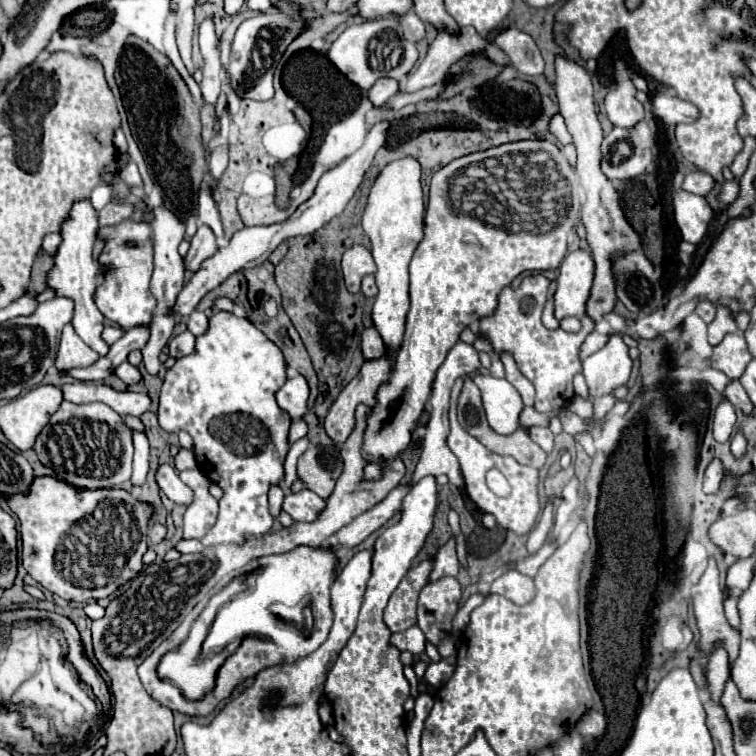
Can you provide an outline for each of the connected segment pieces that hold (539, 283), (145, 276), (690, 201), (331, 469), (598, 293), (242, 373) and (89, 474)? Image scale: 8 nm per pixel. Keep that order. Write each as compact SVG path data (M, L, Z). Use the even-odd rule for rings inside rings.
M543 274L525 276L517 288L505 286L499 294L499 300L497 300L499 304L495 312L479 320L479 330L485 332L485 336L491 340L495 352L501 352L501 350L513 352L521 374L533 382L537 390L533 408L537 412L549 412L553 408L559 408L561 404L569 406L569 402L575 396L573 376L581 372L581 360L579 360L581 344L587 338L587 334L595 330L595 322L587 314L581 316L579 332L545 328L541 322L541 312L547 300L547 288L549 288L549 280Z
M125 220L119 226L101 228L99 236L105 238L105 250L101 254L103 264L111 264L111 272L105 274L105 282L97 288L95 304L101 310L101 314L121 328L129 330L135 326L145 326L151 322L153 308L155 308L155 296L149 290L149 280L153 272L153 244L151 244L151 228L145 222L131 222ZM133 240L137 246L127 246L127 242Z
M677 190L673 196L673 212L683 240L699 244L707 234L707 226L713 218L713 208L709 202L703 196Z
M315 446L299 458L297 474L309 490L327 500L335 488L337 478L343 472L343 460L337 446Z
M557 58L555 70L557 70L555 90L557 90L559 110L561 110L561 116L565 118L565 124L569 128L569 132L573 136L573 144L577 148L577 174L579 174L579 180L581 180L581 186L583 186L585 198L587 198L587 202L583 206L583 224L587 228L587 242L591 246L593 260L595 260L595 280L593 280L591 296L587 300L587 314L595 322L599 322L603 318L603 314L613 310L615 300L617 300L615 278L611 274L611 260L609 260L611 252L637 250L637 248L641 248L641 242L619 206L617 190L601 172L603 132L601 132L601 124L597 120L597 112L595 112L595 104L593 104L593 84L591 84L589 72L581 64L575 64L567 58Z
M217 312L209 320L209 330L197 338L195 352L179 358L165 374L159 400L159 426L169 432L189 432L199 470L223 490L217 524L201 540L207 548L217 544L243 544L247 536L263 536L273 526L267 492L271 484L281 484L285 474L283 462L289 452L287 436L291 418L275 400L275 392L285 384L285 380L287 372L281 350L249 320L237 318L229 312Z
M63 402L51 416L51 424L41 430L33 450L37 452L37 458L43 466L51 468L63 482L77 488L117 488L131 478L131 432L123 424L123 418L101 402Z

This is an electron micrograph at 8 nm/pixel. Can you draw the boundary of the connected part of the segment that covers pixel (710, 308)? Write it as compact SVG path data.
M699 302L695 312L705 320L705 322L711 322L715 318L715 306L711 302Z

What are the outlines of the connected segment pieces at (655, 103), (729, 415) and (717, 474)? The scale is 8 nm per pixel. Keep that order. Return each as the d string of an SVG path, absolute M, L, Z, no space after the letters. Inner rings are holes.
M657 92L651 98L653 114L663 122L663 124L679 124L679 122L693 122L699 116L699 110L677 98L677 96L667 96L663 92Z
M723 400L719 406L717 406L717 412L715 412L715 422L713 422L713 438L717 442L727 442L731 438L731 432L733 432L733 426L735 426L735 408L731 406L729 400Z
M713 460L705 472L705 482L703 482L703 492L711 494L711 492L717 492L719 490L719 484L721 484L721 478L723 478L723 466L719 460Z

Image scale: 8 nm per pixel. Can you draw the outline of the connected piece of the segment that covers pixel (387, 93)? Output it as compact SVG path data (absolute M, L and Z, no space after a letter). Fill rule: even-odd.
M379 78L375 82L375 86L369 90L369 100L375 104L375 106L383 106L389 98L393 98L399 90L399 84L397 80L393 78Z

